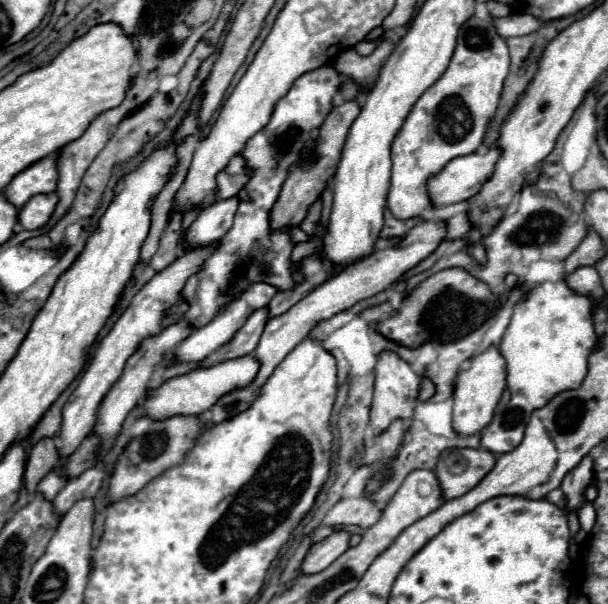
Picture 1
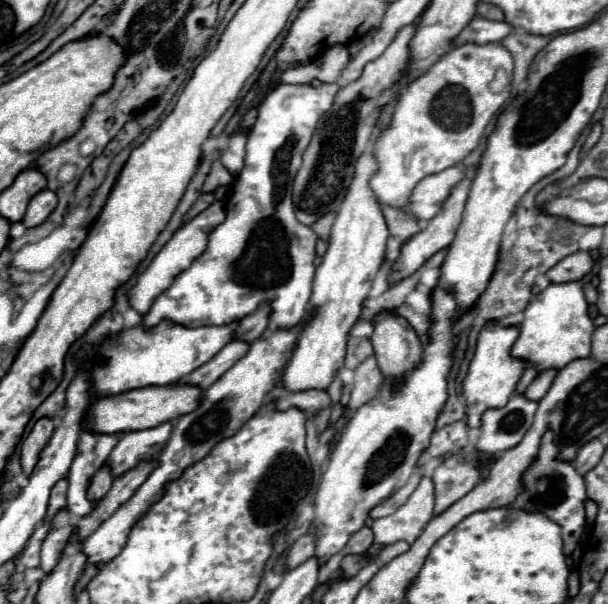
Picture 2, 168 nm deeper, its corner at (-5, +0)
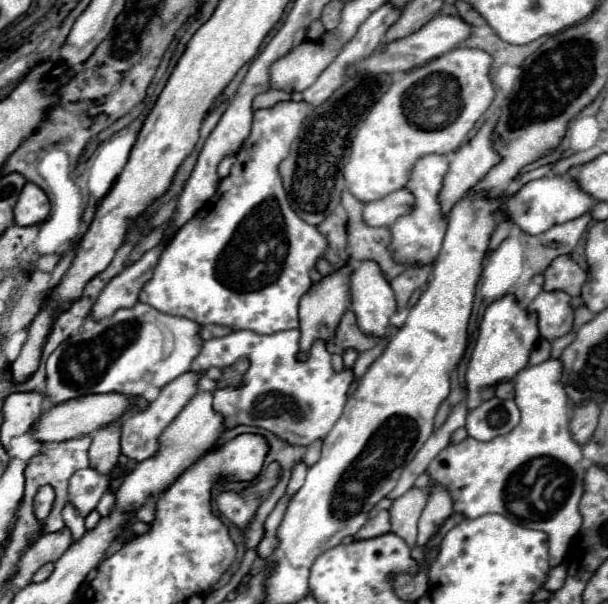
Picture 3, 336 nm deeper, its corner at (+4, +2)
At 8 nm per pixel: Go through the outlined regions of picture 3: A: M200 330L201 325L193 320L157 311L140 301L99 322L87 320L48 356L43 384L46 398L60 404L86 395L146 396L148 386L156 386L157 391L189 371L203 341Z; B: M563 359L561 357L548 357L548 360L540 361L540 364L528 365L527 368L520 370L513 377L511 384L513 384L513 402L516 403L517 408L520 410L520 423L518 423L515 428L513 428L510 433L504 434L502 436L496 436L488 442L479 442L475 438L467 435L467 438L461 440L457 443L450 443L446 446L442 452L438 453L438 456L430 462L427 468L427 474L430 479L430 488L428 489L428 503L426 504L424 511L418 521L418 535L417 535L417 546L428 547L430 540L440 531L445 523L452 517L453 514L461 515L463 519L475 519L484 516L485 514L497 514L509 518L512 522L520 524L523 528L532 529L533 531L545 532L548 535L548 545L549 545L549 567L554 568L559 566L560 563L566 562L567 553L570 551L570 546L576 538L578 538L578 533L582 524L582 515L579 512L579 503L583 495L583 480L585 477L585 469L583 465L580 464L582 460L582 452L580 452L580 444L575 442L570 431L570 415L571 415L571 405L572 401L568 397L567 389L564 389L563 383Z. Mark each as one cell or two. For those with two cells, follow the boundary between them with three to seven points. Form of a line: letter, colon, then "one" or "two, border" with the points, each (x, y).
A: one
B: two, border (430, 486), (438, 484), (447, 492), (452, 502), (453, 513)

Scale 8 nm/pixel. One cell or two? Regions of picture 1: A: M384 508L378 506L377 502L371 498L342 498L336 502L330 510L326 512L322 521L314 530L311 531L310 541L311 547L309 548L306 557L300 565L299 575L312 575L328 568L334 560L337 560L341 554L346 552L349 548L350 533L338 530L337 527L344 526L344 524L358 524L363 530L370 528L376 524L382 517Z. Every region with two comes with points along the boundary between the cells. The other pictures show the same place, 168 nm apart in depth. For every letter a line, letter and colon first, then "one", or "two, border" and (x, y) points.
A: two, border (337, 529), (322, 540), (311, 545)

